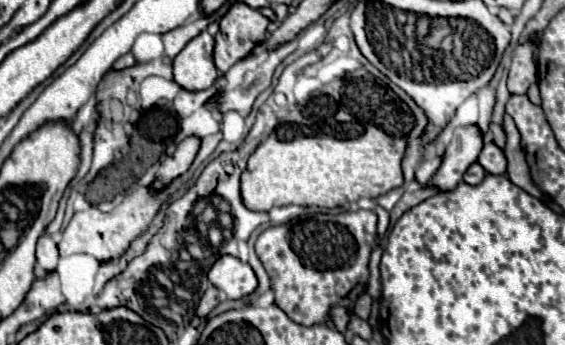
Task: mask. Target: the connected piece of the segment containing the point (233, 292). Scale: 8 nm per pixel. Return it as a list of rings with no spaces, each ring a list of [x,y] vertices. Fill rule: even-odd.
[[[220,256],[208,272],[208,280],[230,300],[244,298],[258,288],[258,278],[250,264],[240,262],[236,256]]]

